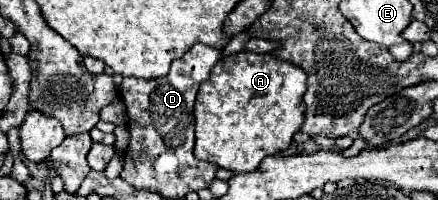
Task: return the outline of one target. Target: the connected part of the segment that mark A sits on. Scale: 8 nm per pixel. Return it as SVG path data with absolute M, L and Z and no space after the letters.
M243 50L239 54L221 58L211 70L209 80L199 86L197 102L195 102L195 156L199 160L207 160L217 164L219 168L227 168L231 172L253 172L259 168L265 156L283 152L289 148L293 134L303 124L305 102L303 94L307 88L307 74L295 64L275 58L273 54L255 54Z

